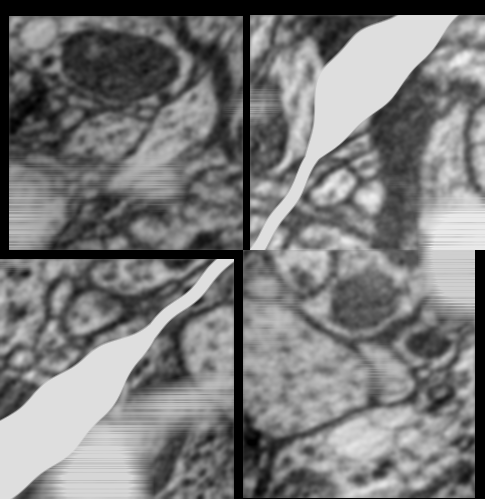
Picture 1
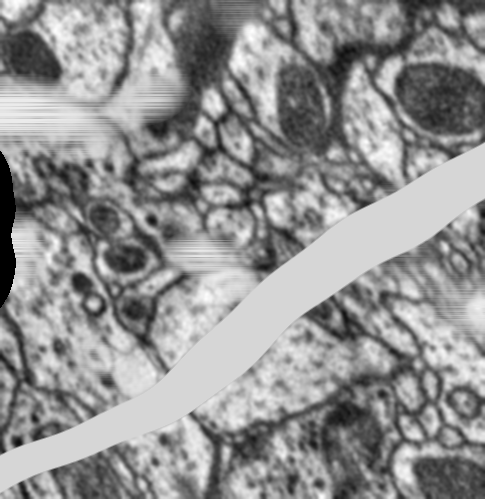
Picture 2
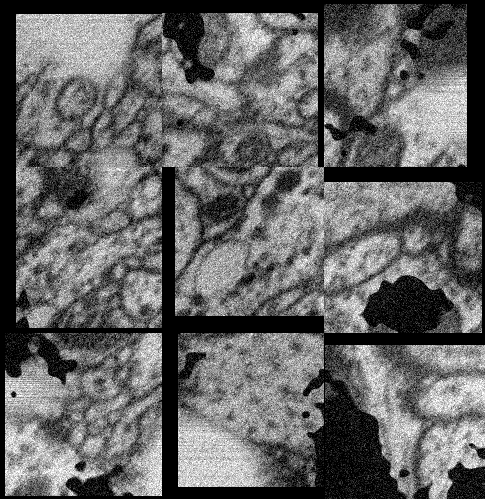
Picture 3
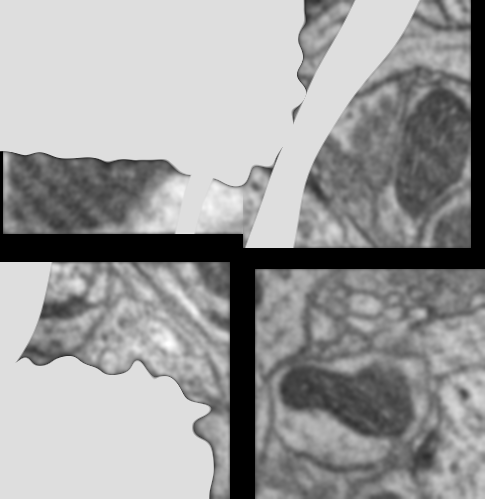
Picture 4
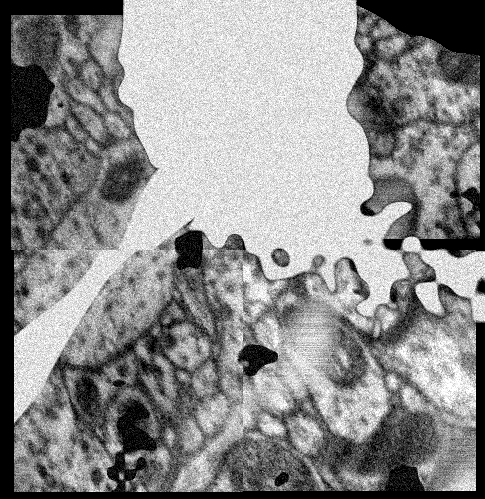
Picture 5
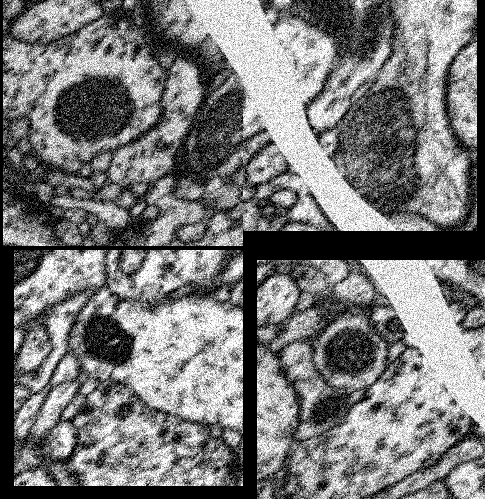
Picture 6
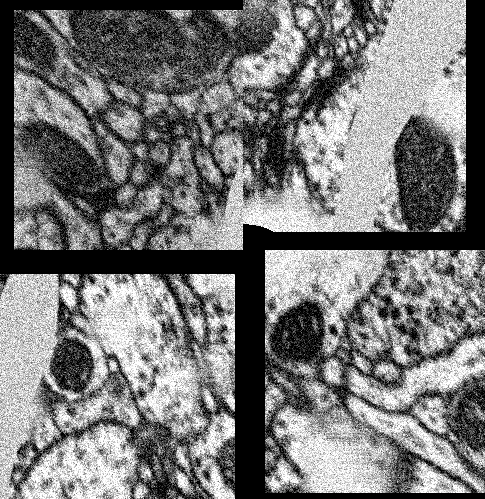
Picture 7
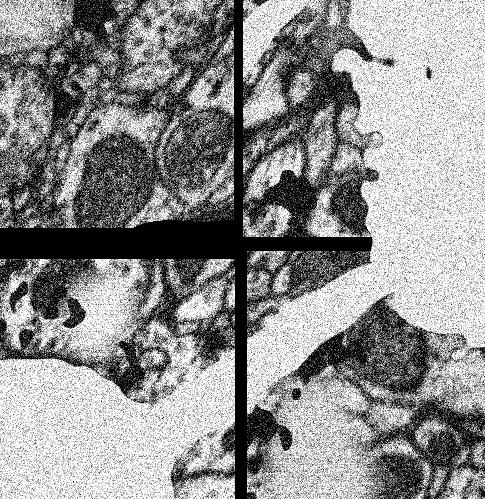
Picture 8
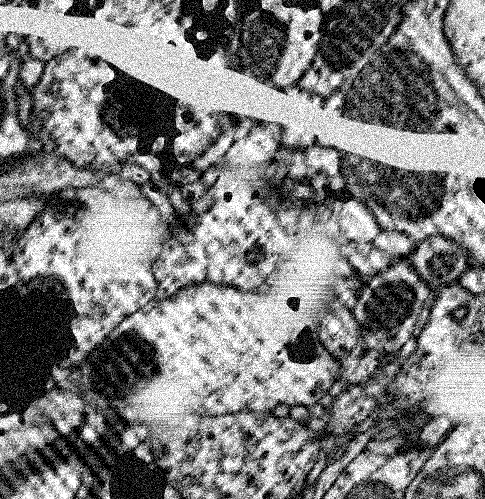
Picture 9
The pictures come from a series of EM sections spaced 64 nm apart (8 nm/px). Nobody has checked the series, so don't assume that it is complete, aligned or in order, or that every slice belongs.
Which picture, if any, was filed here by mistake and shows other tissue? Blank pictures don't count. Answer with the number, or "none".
4

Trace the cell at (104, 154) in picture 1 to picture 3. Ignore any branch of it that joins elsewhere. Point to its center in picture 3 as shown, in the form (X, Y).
(100, 385)

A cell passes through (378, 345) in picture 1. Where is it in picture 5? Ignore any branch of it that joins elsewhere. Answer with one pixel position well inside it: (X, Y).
(89, 394)

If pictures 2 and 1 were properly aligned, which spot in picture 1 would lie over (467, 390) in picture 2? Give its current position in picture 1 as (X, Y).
(21, 298)

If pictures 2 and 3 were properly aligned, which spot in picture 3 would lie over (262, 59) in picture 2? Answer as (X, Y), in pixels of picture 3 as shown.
(416, 133)

